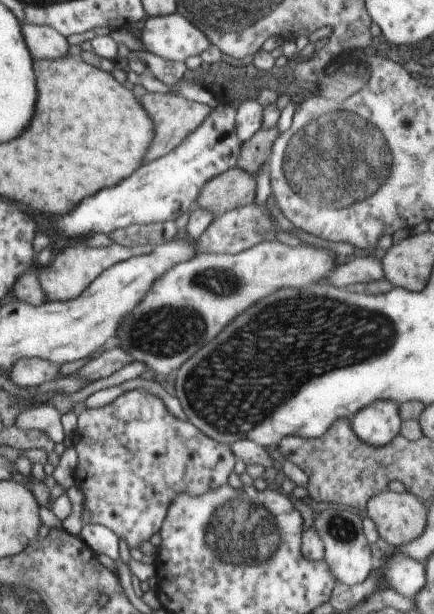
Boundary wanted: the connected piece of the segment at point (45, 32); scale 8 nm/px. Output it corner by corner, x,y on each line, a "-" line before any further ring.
22,23
22,31
25,33
26,44
29,45
34,59
61,59
68,57
68,41
56,29
48,25

